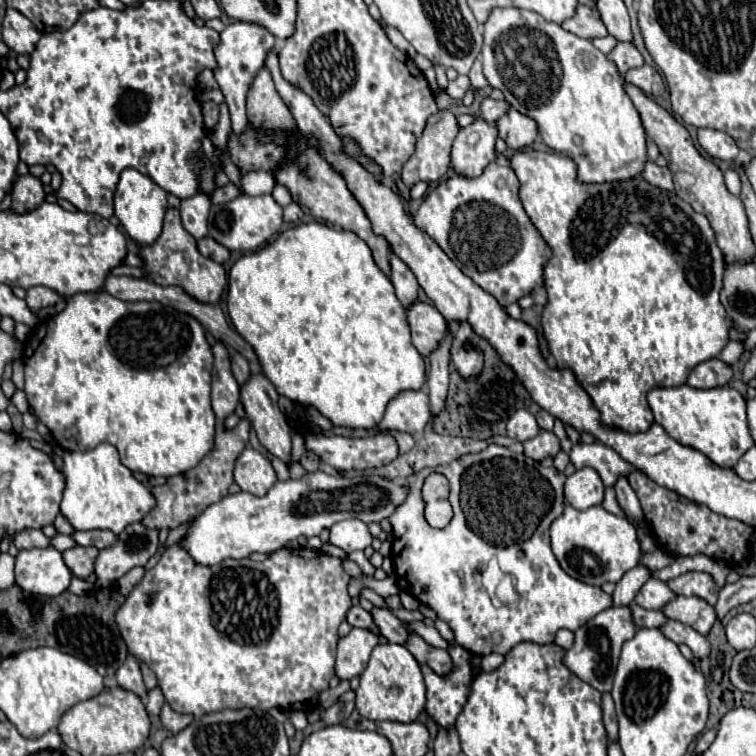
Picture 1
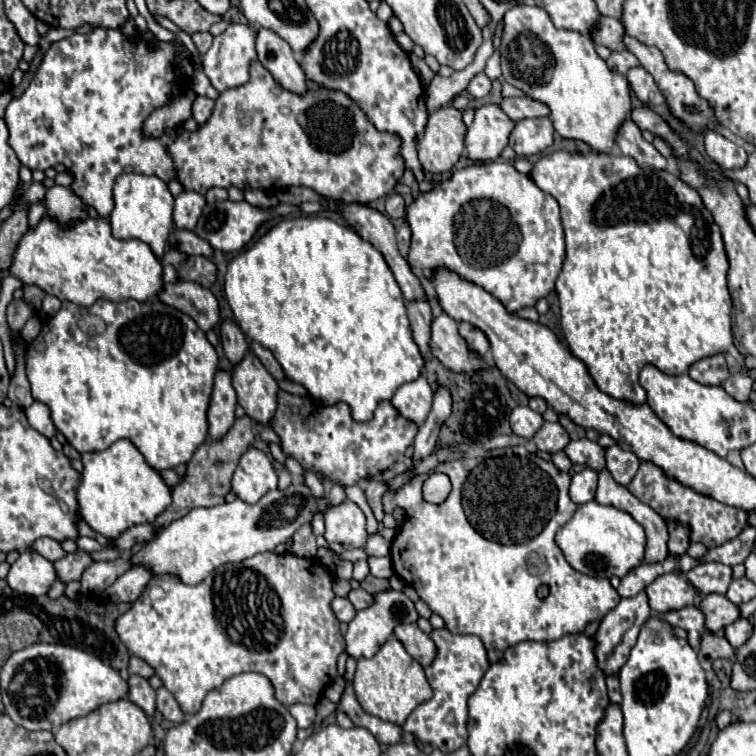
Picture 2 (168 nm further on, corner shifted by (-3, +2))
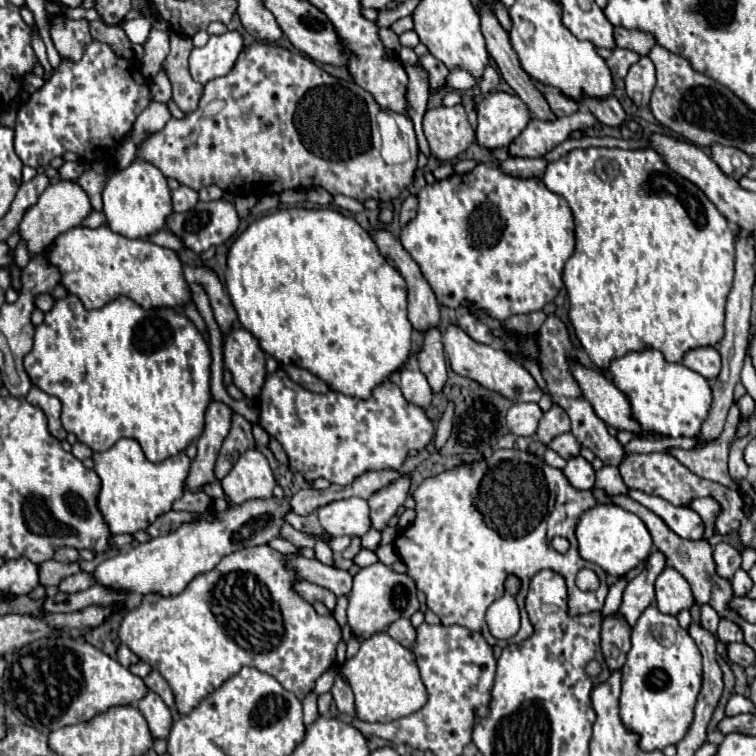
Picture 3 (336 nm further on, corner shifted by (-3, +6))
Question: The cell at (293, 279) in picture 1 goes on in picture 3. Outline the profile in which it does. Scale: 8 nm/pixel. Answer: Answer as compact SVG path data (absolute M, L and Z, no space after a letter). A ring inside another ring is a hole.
M288 207L282 211L278 209L276 213L266 215L262 219L256 219L246 231L242 231L234 239L234 243L228 251L224 281L226 281L226 289L232 299L232 305L236 309L240 325L258 339L262 351L272 355L282 365L296 365L296 367L308 369L312 375L326 381L332 391L338 391L338 393L350 395L350 397L358 397L358 399L370 397L372 389L376 385L380 385L386 377L390 377L394 371L398 371L408 361L410 345L412 345L412 323L408 321L408 309L406 309L408 293L404 289L404 279L392 265L388 265L388 261L384 261L384 257L380 257L378 247L376 247L374 239L370 237L370 233L364 231L356 223L356 219L344 217L342 213L338 213L334 209Z

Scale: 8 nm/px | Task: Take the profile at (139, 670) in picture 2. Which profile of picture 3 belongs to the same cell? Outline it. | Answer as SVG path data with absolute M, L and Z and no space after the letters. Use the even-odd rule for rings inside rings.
M120 645L120 647L118 647L116 657L118 657L118 663L124 665L124 667L130 667L130 665L138 663L138 657L136 657L136 655L126 647L126 645Z

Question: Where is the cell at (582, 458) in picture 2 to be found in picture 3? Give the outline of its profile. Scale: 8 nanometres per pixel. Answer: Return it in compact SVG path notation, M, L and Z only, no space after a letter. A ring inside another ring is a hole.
M564 433L564 435L554 437L546 447L552 449L552 451L556 451L564 459L570 459L570 457L576 457L578 455L580 443L576 441L576 437L572 437L572 433Z

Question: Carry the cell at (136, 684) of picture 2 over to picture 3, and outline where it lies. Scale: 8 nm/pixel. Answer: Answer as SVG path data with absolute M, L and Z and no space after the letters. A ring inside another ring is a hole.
M148 691L148 695L144 699L140 699L136 707L148 721L152 737L166 739L170 733L170 727L172 727L172 711L164 705L164 701L160 697L156 697L156 693Z

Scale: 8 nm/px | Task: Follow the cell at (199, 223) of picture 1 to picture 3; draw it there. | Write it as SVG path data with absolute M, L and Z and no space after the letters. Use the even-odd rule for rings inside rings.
M180 185L176 191L172 191L172 203L174 203L174 211L178 213L188 211L198 203L198 193L194 189L188 189L186 185Z

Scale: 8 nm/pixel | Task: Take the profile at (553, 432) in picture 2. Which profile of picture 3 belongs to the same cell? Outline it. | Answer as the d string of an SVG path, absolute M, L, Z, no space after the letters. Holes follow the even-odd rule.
M554 405L548 413L544 413L544 417L540 419L540 425L538 425L538 439L546 445L548 441L552 441L556 435L562 435L562 433L568 433L570 431L570 417L564 409L560 409L558 405Z

